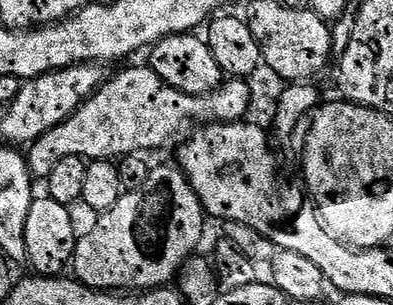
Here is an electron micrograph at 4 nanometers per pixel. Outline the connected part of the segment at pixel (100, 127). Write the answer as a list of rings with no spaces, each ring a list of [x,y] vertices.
[[[151,67],[128,68],[111,80],[112,77],[101,84],[69,120],[37,137],[27,149],[26,159],[33,177],[47,178],[56,161],[68,153],[79,153],[85,158],[123,158],[143,153],[143,148],[160,148],[183,126],[184,120],[200,112],[201,97],[186,96],[165,86],[156,79]]]

